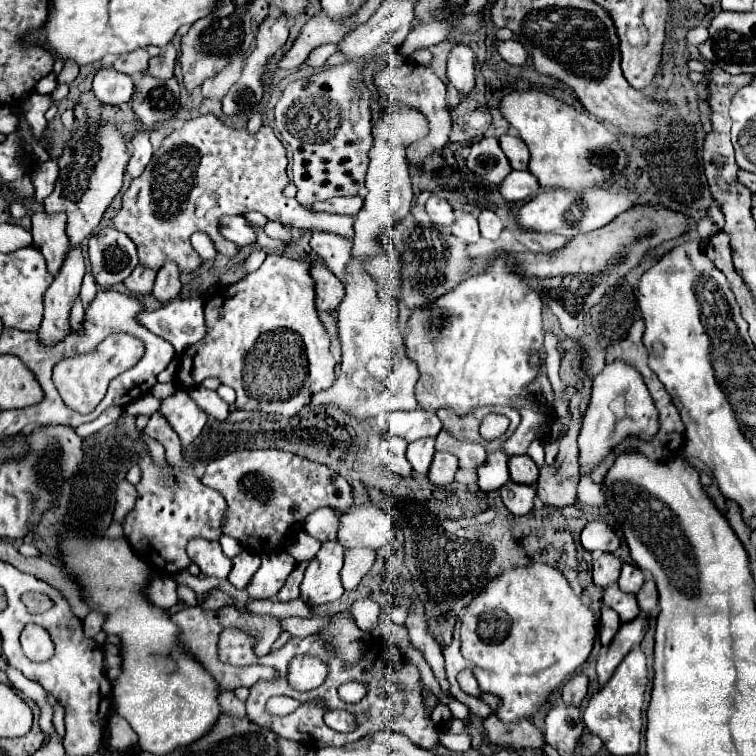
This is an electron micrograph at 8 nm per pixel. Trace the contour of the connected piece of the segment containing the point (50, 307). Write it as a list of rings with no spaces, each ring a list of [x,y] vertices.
[[[71,246],[61,270],[45,292],[45,316],[39,328],[41,342],[57,342],[69,332],[71,302],[79,296],[81,280],[85,274],[85,260],[77,246]]]

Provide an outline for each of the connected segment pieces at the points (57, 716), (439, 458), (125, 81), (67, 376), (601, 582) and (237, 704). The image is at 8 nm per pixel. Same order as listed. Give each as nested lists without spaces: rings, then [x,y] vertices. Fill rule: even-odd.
[[[47,694],[47,698],[49,698],[49,702],[51,702],[53,710],[55,710],[55,714],[53,714],[53,728],[55,728],[55,734],[57,734],[59,738],[63,738],[63,734],[65,734],[65,726],[63,726],[63,710],[57,706],[57,702],[53,700],[53,696]]]
[[[437,452],[433,458],[433,466],[429,468],[427,478],[437,486],[445,486],[455,480],[457,470],[459,470],[457,456],[453,456],[451,452]]]
[[[101,68],[93,78],[93,94],[105,104],[129,102],[133,96],[133,80],[115,68]]]
[[[123,332],[121,334],[111,334],[95,350],[91,350],[87,354],[77,354],[77,356],[71,356],[71,358],[63,358],[61,362],[57,362],[55,368],[53,368],[53,382],[55,382],[63,402],[69,408],[77,410],[79,414],[89,414],[103,400],[109,382],[115,376],[119,376],[121,372],[135,366],[141,360],[143,350],[145,350],[145,346],[139,338],[133,338],[131,334],[123,334]]]
[[[603,554],[599,560],[593,562],[593,582],[601,588],[617,582],[621,570],[621,560],[617,560],[613,554]]]
[[[231,690],[221,692],[219,702],[221,702],[223,712],[233,714],[233,716],[239,716],[239,718],[241,718],[241,716],[245,716],[245,702],[243,702],[243,700],[239,700],[239,698],[235,698],[235,694],[233,694]]]

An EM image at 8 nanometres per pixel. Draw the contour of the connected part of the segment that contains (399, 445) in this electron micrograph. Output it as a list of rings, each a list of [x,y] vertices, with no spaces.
[[[385,436],[383,442],[381,442],[381,448],[379,448],[379,458],[381,458],[381,464],[387,466],[391,472],[395,472],[397,476],[411,476],[413,468],[405,456],[405,450],[407,450],[407,442],[403,438],[397,438],[397,436]]]

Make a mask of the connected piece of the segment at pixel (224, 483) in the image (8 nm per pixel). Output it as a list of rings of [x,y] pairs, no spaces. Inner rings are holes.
[[[235,450],[227,456],[221,456],[221,458],[215,458],[213,462],[209,462],[201,482],[205,486],[217,490],[227,502],[223,534],[237,538],[239,544],[243,544],[245,548],[249,548],[257,554],[265,554],[265,552],[283,548],[285,546],[283,540],[285,540],[287,532],[291,534],[291,528],[299,520],[303,520],[303,516],[307,516],[311,510],[317,510],[321,506],[349,510],[353,506],[351,486],[347,484],[347,480],[343,480],[337,472],[333,472],[325,464],[311,462],[307,458],[301,458],[297,454],[283,452],[283,450]]]

